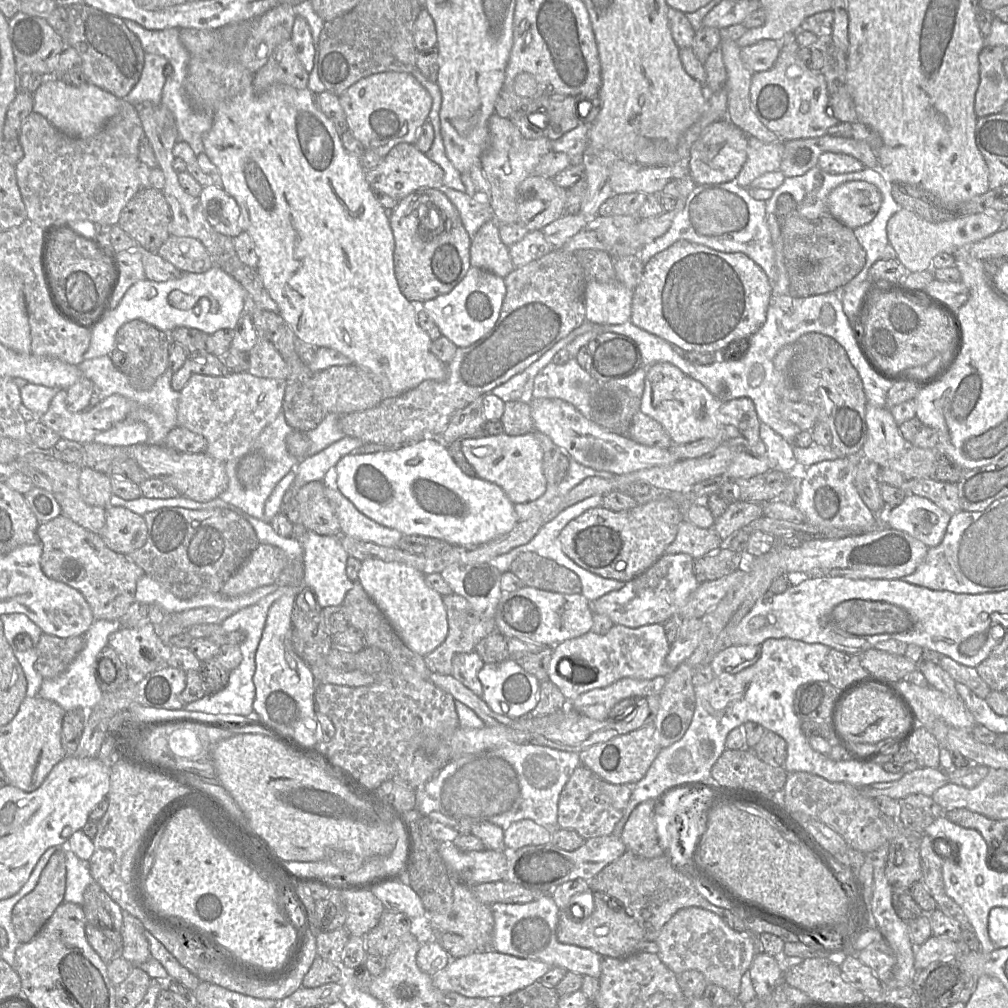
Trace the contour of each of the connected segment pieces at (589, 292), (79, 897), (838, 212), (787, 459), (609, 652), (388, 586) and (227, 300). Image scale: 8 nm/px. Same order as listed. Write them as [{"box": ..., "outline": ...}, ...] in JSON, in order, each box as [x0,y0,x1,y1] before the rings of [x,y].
[{"box":[585,279,633,324],"outline":[[[590,279],[585,286],[585,317],[596,324],[623,324],[630,320],[633,290],[621,282],[606,284]]]},{"box":[64,847,93,905],"outline":[[[65,847],[66,888],[64,902],[83,905],[85,889],[93,882],[89,861],[80,859]]]},{"box":[827,181,882,230],"outline":[[[865,181],[845,182],[831,191],[827,198],[830,215],[852,230],[871,222],[882,203],[882,194]]]},{"box":[759,422,798,474],"outline":[[[761,422],[759,433],[771,463],[771,470],[789,474],[798,463],[793,454],[793,445],[765,423]]]},{"box":[548,624,674,701],"outline":[[[614,624],[604,635],[588,632],[565,640],[553,647],[548,679],[568,701],[598,688],[605,688],[622,678],[649,680],[668,676],[674,669],[666,664],[670,643],[662,624],[647,624],[637,628]]]},{"box":[360,559,448,657],"outline":[[[368,559],[361,563],[360,583],[378,606],[404,644],[424,657],[440,646],[448,634],[448,621],[443,596],[427,585],[425,575],[398,562]]]},{"box":[84,264,247,360],"outline":[[[215,264],[204,273],[183,273],[178,279],[138,281],[126,291],[118,307],[110,310],[91,331],[91,341],[84,360],[110,356],[116,345],[118,330],[135,319],[168,334],[180,327],[197,329],[207,335],[222,329],[233,330],[243,313],[246,294],[247,291],[237,280]]]}]

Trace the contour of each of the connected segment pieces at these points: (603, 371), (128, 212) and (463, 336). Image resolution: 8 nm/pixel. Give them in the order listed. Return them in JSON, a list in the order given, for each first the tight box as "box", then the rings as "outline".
[{"box":[587,332,642,383],"outline":[[[615,332],[599,333],[587,344],[589,373],[600,383],[625,378],[638,370],[642,357],[638,344]]]},{"box":[118,187,172,253],"outline":[[[153,187],[141,188],[126,204],[118,225],[143,251],[157,253],[170,236],[172,219],[163,191]]]},{"box":[423,266,506,347],"outline":[[[471,266],[465,277],[449,292],[423,302],[423,309],[441,334],[457,347],[468,347],[489,333],[500,316],[506,295],[504,278]]]}]

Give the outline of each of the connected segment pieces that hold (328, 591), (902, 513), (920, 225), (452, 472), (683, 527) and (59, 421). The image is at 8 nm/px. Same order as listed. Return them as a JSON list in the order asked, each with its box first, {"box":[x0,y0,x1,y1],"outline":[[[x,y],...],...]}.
[{"box":[300,531,355,608],"outline":[[[306,531],[300,534],[300,542],[303,546],[305,586],[313,590],[322,608],[341,606],[346,594],[355,583],[346,574],[349,555],[341,544],[340,536],[323,536],[312,531]]]},{"box":[878,493,952,548],"outline":[[[910,493],[900,505],[878,512],[884,525],[908,533],[929,548],[941,543],[952,517],[930,499]]]},{"box":[887,207,1003,272],"outline":[[[901,207],[893,214],[887,223],[887,237],[894,248],[896,259],[902,263],[908,272],[932,270],[932,260],[940,253],[953,253],[964,245],[977,242],[991,236],[1003,228],[1003,212],[975,213],[956,215],[956,217],[930,222],[919,217],[914,212]]]},{"box":[332,437,519,546],"outline":[[[426,437],[412,444],[403,445],[398,448],[390,448],[386,451],[371,454],[347,454],[342,457],[335,466],[332,478],[333,485],[351,501],[362,514],[378,524],[398,530],[403,535],[432,537],[446,541],[453,546],[463,546],[485,543],[510,532],[519,522],[514,509],[514,503],[497,484],[481,479],[480,477],[469,477],[463,473],[450,456],[447,445],[448,444],[441,442],[438,437]]]},{"box":[665,519,724,559],"outline":[[[688,519],[678,527],[677,535],[665,550],[666,554],[689,554],[694,559],[718,550],[724,542],[713,528],[699,528]]]},{"box":[39,389,141,445],"outline":[[[58,389],[47,412],[40,417],[39,421],[56,432],[62,439],[75,441],[82,445],[93,442],[98,434],[111,429],[115,425],[132,419],[133,413],[141,407],[136,402],[116,394],[101,400],[90,411],[72,413],[67,409],[66,400],[66,390]]]}]

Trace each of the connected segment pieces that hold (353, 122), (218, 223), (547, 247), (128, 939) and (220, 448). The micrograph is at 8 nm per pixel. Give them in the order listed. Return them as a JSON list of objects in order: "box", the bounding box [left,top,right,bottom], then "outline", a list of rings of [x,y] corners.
[{"box":[339,71,432,158],"outline":[[[387,71],[364,77],[339,96],[348,131],[381,158],[398,143],[414,144],[418,131],[427,121],[432,105],[429,92],[411,74]]]},{"box":[199,184,242,238],"outline":[[[214,184],[204,186],[199,198],[204,216],[217,232],[232,238],[242,232],[240,208],[223,188]]]},{"box":[509,230,554,267],"outline":[[[541,230],[527,232],[522,240],[509,247],[514,267],[524,266],[550,253],[554,247],[549,244]]]},{"box":[119,912,151,966],"outline":[[[123,912],[122,948],[119,955],[133,966],[143,964],[151,957],[142,922],[127,912]]]},{"box":[177,372,285,463],"outline":[[[249,372],[216,377],[194,375],[179,393],[177,426],[202,435],[207,441],[205,454],[211,458],[224,463],[232,459],[241,459],[253,450],[253,445],[260,433],[282,411],[285,389],[285,380],[259,378]]]}]

